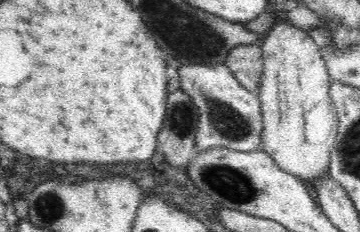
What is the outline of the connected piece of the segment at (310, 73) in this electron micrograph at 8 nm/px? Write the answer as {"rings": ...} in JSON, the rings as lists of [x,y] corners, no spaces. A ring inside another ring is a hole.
{"rings":[[[286,19],[283,21],[277,21],[275,25],[271,26],[269,35],[265,37],[263,44],[261,45],[262,56],[264,59],[263,63],[263,79],[261,79],[261,86],[258,89],[258,98],[261,104],[261,115],[263,116],[263,135],[261,139],[260,150],[270,155],[270,158],[283,170],[291,175],[300,179],[305,185],[315,186],[317,179],[330,173],[330,155],[334,149],[336,136],[338,135],[338,115],[333,109],[332,99],[330,98],[330,86],[332,85],[326,62],[321,55],[320,48],[314,43],[314,40],[300,27],[292,25]]]}

